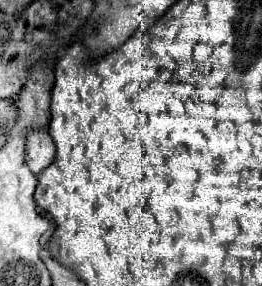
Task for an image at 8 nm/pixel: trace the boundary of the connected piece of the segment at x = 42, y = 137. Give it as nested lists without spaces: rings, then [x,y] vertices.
[[[28,128],[26,132],[26,162],[28,168],[38,174],[54,160],[56,148],[46,128]]]

